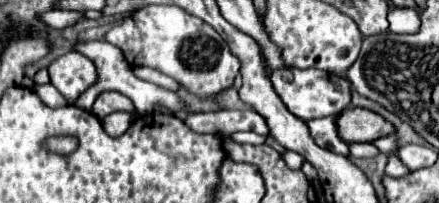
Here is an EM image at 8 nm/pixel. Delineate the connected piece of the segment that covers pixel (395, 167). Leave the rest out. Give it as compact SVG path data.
M392 155L390 159L388 159L388 165L386 165L386 175L390 175L390 177L404 177L406 173L410 173L398 159L396 159L396 155Z

